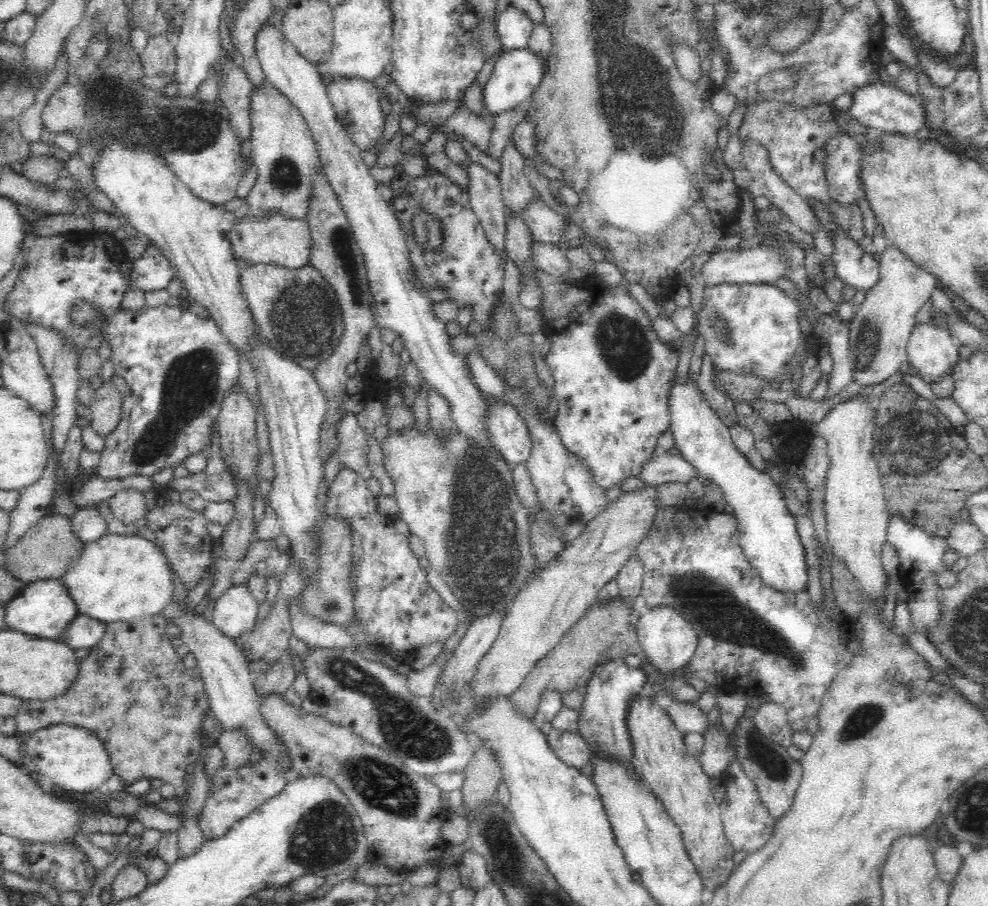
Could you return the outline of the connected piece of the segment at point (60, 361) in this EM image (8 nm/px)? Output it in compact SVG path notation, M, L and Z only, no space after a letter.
M24 321L23 327L34 337L38 345L38 351L42 357L42 363L45 364L46 371L51 377L51 382L56 389L56 396L58 397L58 410L56 413L56 420L54 420L52 432L52 448L55 452L60 452L66 440L66 433L69 431L70 424L78 416L77 396L76 391L78 385L78 373L76 373L75 362L77 361L77 354L73 351L67 351L68 346L59 339L52 331L40 326L38 323Z

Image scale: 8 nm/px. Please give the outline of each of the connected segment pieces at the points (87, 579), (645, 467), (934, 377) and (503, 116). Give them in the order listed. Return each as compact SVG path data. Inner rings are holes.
M107 532L102 538L84 545L79 557L67 566L60 577L78 613L101 620L103 623L132 621L142 615L161 612L166 599L173 593L172 568L163 548L134 533L121 535Z
M671 450L655 451L637 470L637 478L658 484L673 480L686 483L692 475L696 475L694 466L680 452Z
M929 322L913 328L907 355L909 364L930 388L952 377L962 360L959 346Z
M526 101L497 114L496 128L494 128L494 132L491 134L492 140L489 149L489 154L492 158L499 158L505 138L512 134L520 122L527 120L528 109L529 103Z

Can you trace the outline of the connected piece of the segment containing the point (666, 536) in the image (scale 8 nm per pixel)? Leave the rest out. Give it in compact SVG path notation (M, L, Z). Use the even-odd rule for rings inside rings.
M661 504L653 527L637 546L635 557L643 566L642 608L671 608L683 615L697 634L696 654L675 679L690 685L690 680L698 678L718 691L764 695L766 701L786 710L792 731L807 729L808 720L819 714L830 683L853 654L847 643L839 639L839 623L830 622L825 612L816 612L808 593L787 595L762 584L740 548L735 514L702 514L700 510L682 510L680 505Z

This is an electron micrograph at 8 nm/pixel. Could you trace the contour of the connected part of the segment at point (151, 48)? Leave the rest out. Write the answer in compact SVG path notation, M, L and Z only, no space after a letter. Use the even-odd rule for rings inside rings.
M164 35L148 38L146 47L144 48L144 56L153 74L170 74L176 70L176 47Z

